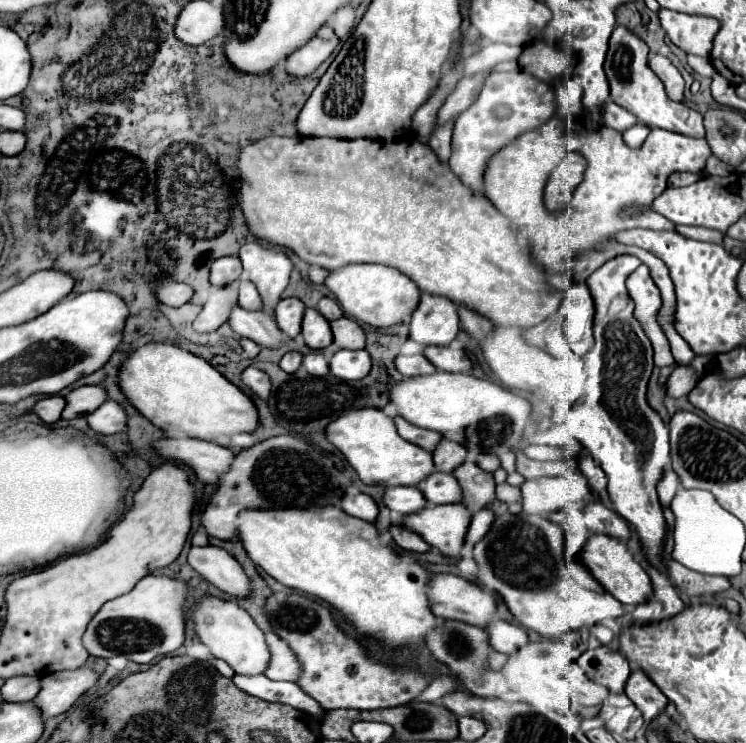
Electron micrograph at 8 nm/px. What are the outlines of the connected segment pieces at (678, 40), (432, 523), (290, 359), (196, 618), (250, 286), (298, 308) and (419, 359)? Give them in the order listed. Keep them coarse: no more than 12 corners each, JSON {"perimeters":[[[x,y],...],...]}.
{"perimeters":[[[660,9],[670,41],[708,57],[718,21]],[[462,503],[426,505],[398,523],[442,555],[460,557],[472,513]],[[290,351],[280,359],[286,373],[296,373],[302,365],[302,353]],[[234,601],[192,605],[210,653],[236,673],[268,667],[262,629]],[[240,281],[238,303],[244,309],[262,309],[254,283]],[[282,299],[276,305],[276,323],[296,337],[306,305],[300,299]],[[398,355],[396,369],[404,377],[430,375],[436,367],[418,355]]]}

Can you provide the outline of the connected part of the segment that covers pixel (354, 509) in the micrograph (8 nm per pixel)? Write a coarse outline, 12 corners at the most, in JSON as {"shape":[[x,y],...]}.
{"shape":[[344,495],[342,509],[364,521],[374,521],[378,507],[370,495]]}

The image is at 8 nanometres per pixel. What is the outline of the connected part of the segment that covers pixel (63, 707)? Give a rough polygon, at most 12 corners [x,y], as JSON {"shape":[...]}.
{"shape":[[88,667],[42,677],[32,705],[46,717],[68,711],[94,687]]}

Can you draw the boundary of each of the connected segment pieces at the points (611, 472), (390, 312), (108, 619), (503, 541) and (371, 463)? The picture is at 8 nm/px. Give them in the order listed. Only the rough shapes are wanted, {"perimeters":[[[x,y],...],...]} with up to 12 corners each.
{"perimeters":[[[614,257],[586,281],[596,343],[572,435],[614,511],[666,571],[656,483],[668,427],[646,403],[654,351]],[[344,265],[324,285],[346,315],[400,323],[420,289],[386,265]],[[146,575],[108,601],[86,651],[150,663],[184,643],[182,581]],[[496,515],[478,581],[526,629],[558,639],[624,615],[564,531]],[[350,409],[326,439],[366,485],[418,485],[432,455],[382,409]]]}

